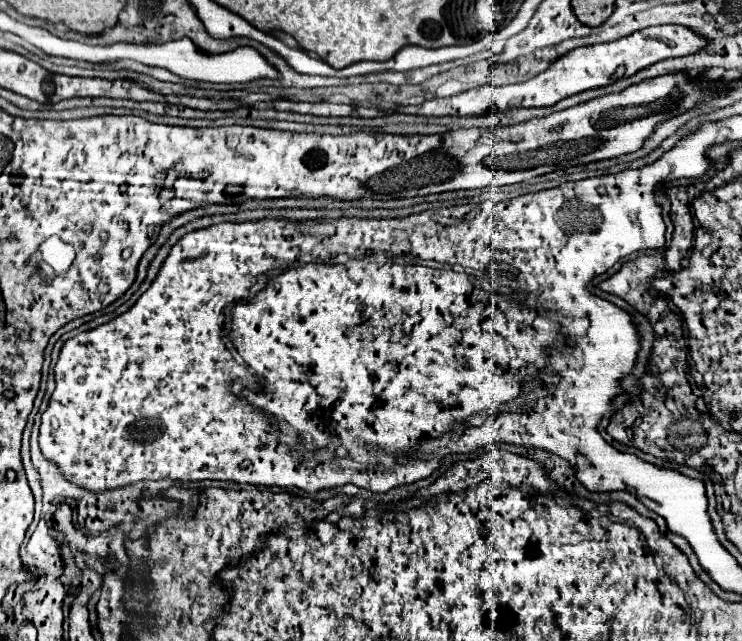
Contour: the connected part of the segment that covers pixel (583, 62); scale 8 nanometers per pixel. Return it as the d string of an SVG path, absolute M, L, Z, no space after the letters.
M658 25L658 27L646 27L640 31L634 31L628 37L622 37L618 41L610 43L600 43L600 45L588 45L588 47L578 47L564 57L556 59L546 71L538 73L530 81L524 83L512 83L512 85L502 85L502 87L476 87L458 95L448 97L448 115L480 115L488 113L490 109L504 111L510 101L518 101L522 107L548 107L558 103L560 99L566 99L570 95L576 95L586 89L594 87L604 87L610 85L612 81L618 81L622 77L630 77L636 71L650 67L652 63L658 63L662 59L670 57L682 57L696 53L708 45L708 39L698 35L694 29L684 27L684 25Z

